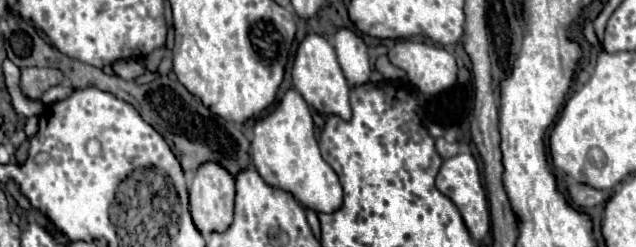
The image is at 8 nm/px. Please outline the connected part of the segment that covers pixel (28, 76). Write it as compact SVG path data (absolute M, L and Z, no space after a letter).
M22 68L20 88L28 98L40 98L44 90L60 86L64 80L58 68Z

